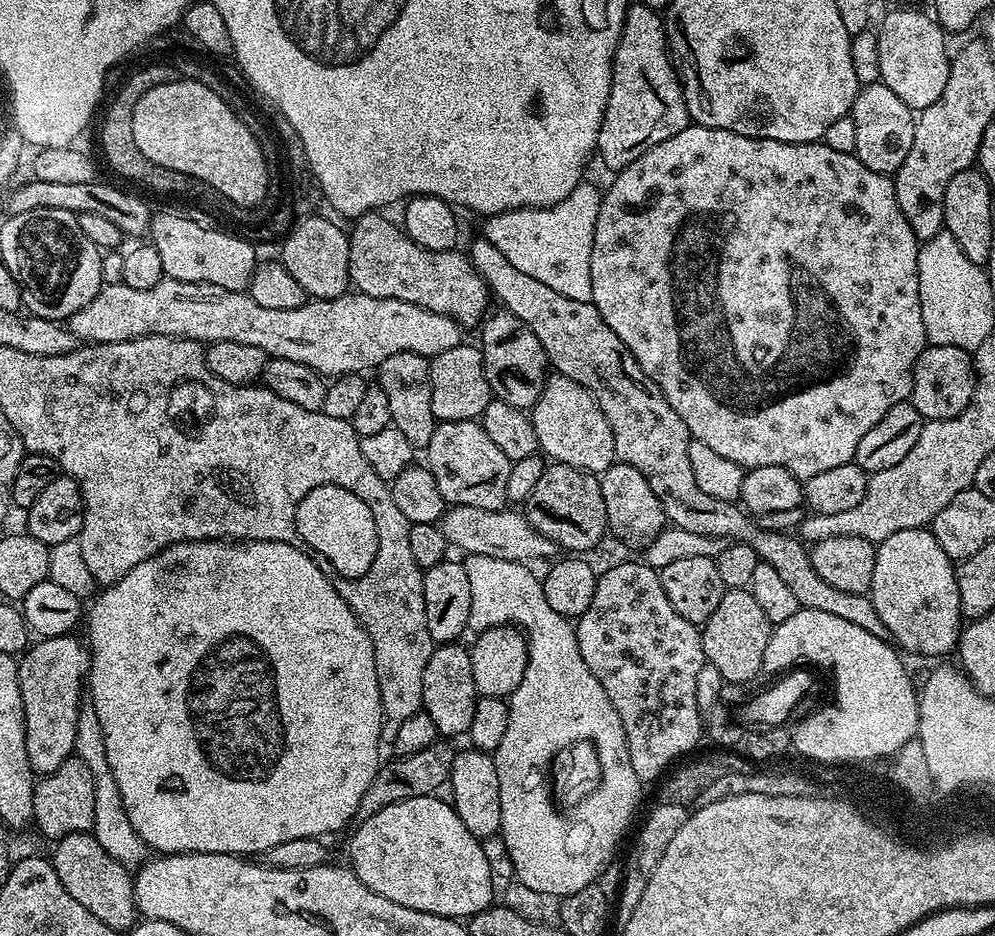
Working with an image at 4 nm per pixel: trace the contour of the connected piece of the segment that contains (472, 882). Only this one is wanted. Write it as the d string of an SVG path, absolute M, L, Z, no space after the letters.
M433 795L406 798L402 802L387 804L357 825L352 845L348 848L352 855L350 867L374 894L390 902L398 902L398 906L406 906L410 910L453 918L471 918L493 903L494 879L490 863L483 853L481 837L466 830L462 818L458 818L451 804L440 802Z

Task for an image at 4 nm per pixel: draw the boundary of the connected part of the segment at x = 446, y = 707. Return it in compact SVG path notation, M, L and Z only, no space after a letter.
M458 642L437 645L433 649L423 675L422 702L423 711L430 714L437 733L446 738L465 735L471 719L474 718L474 706L477 699L471 651L465 645L462 647L462 644Z

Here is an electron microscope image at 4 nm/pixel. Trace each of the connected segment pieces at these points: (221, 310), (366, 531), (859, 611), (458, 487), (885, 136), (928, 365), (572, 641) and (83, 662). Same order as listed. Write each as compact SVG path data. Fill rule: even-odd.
M167 278L160 280L158 286L154 286L150 290L130 290L130 286L121 283L105 284L104 287L101 288L100 293L94 298L94 302L82 306L82 310L75 312L75 314L66 321L66 327L76 336L77 341L87 342L88 344L113 344L114 342L122 342L120 336L126 337L127 340L136 340L139 338L136 332L141 332L143 336L173 336L175 332L180 332L178 338L182 338L183 340L199 340L201 342L225 340L226 342L242 342L242 346L258 346L258 350L262 350L270 358L290 358L290 362L302 362L302 366L310 366L315 372L320 373L320 375L325 378L346 376L349 372L367 373L367 368L375 369L386 358L390 358L390 354L413 352L419 356L431 358L442 354L446 350L450 350L454 346L458 346L462 342L462 336L460 336L462 328L455 320L451 320L446 314L434 314L422 306L414 306L410 302L402 302L401 300L374 298L373 296L363 294L345 294L333 300L317 300L312 298L294 310L266 310L262 306L258 306L258 302L254 302L252 297L244 292L231 292L230 290L219 288L213 284L187 284L181 280L169 280Z
M327 484L315 487L299 503L295 512L300 540L319 556L326 557L333 571L356 579L366 574L377 554L377 527L370 508L345 487Z
M477 238L469 248L466 248L466 255L472 262L473 270L488 284L489 293L495 299L497 296L504 303L501 305L507 311L513 312L530 329L534 338L538 338L538 342L542 342L542 350L548 355L549 365L559 375L574 378L574 382L578 382L578 386L585 388L598 402L598 406L602 410L606 422L610 422L610 430L614 434L617 461L634 466L642 477L646 478L651 490L654 490L658 501L661 502L667 519L675 527L690 530L692 534L717 536L725 542L749 544L763 563L774 566L774 570L781 575L782 582L786 582L786 586L794 593L794 598L798 598L802 608L826 610L826 614L834 614L846 622L854 622L854 626L862 626L862 630L874 634L880 640L889 639L882 618L878 618L878 610L874 610L871 595L863 592L850 594L846 590L837 590L834 586L830 586L828 582L819 577L818 570L814 570L809 549L795 535L786 536L772 528L759 528L755 519L739 503L715 500L698 487L698 481L694 478L694 470L690 466L690 442L693 438L688 432L686 422L682 422L682 418L678 418L678 410L674 410L674 406L670 406L670 402L666 402L662 390L646 375L642 366L638 366L634 354L630 354L630 350L624 345L622 338L618 338L618 334L614 334L614 330L610 330L610 326L606 326L606 322L600 317L593 304L566 298L562 294L558 294L558 290L550 290L550 286L538 282L538 278L530 278L530 274L522 274L522 270L517 270L516 267L510 266L510 262L506 262L502 250L498 250L490 241L483 238Z
M446 420L437 423L434 430L434 438L430 438L426 449L426 467L434 474L434 482L438 482L438 490L442 494L445 505L461 504L462 506L478 506L478 510L501 510L509 503L508 495L506 494L506 482L510 479L510 470L513 466L513 461L506 458L506 454L502 454L502 450L498 450L498 446L494 446L490 434L486 434L486 430L476 420Z
M877 82L861 87L859 94L854 98L854 102L852 103L850 115L856 128L858 141L854 155L865 166L875 172L885 174L894 174L897 172L902 166L902 162L906 162L906 154L910 154L910 146L914 146L916 116L914 115L913 109L908 108L906 102L902 102L902 98L898 98L898 94L894 94L894 90L890 90L890 86L886 86L883 82Z
M934 344L925 347L914 366L910 403L925 421L949 420L966 410L975 389L976 369L969 349L959 344Z
M468 556L463 566L470 578L470 622L469 629L483 630L499 624L515 626L524 633L528 641L528 661L526 674L522 682L514 689L508 700L508 721L506 734L498 742L494 753L498 770L498 790L502 802L502 822L499 835L503 837L505 850L513 863L515 879L538 890L538 894L552 894L565 898L577 894L601 878L600 871L612 860L620 839L628 832L632 824L632 815L640 804L642 781L634 774L630 766L630 750L626 746L626 730L618 710L610 702L602 682L590 674L582 654L578 650L578 638L573 621L558 614L550 602L546 602L544 586L539 575L531 572L527 563L506 558L486 558L485 556ZM574 738L594 738L599 745L598 758L604 763L606 786L591 795L587 803L573 815L563 816L548 808L544 800L544 787L540 785L540 767L552 756L552 748L567 743Z
M69 634L37 639L18 660L26 726L26 758L30 758L33 773L41 777L49 776L51 772L58 770L58 766L62 766L62 762L66 762L76 751L74 738L78 734L78 714L82 707L80 679L83 676L85 679L90 672L90 648L83 639L75 640L74 637L75 635Z

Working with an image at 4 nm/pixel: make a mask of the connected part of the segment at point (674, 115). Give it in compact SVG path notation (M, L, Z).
M642 2L629 3L612 59L610 98L596 139L598 157L611 170L625 168L634 158L642 158L650 146L674 138L689 124L684 86L670 55L665 17Z

